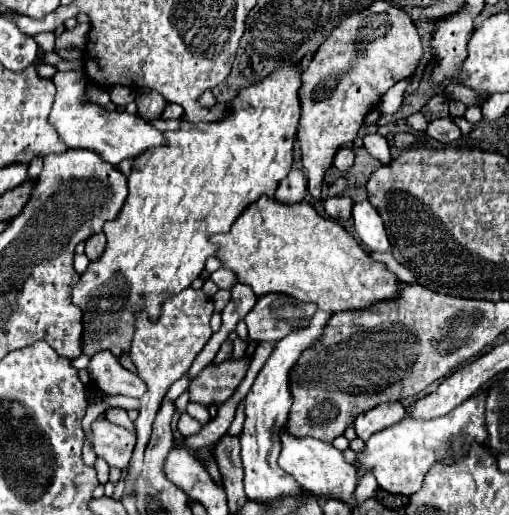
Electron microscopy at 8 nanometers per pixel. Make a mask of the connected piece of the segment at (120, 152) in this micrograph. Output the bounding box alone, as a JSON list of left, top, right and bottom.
[50,72,166,166]

